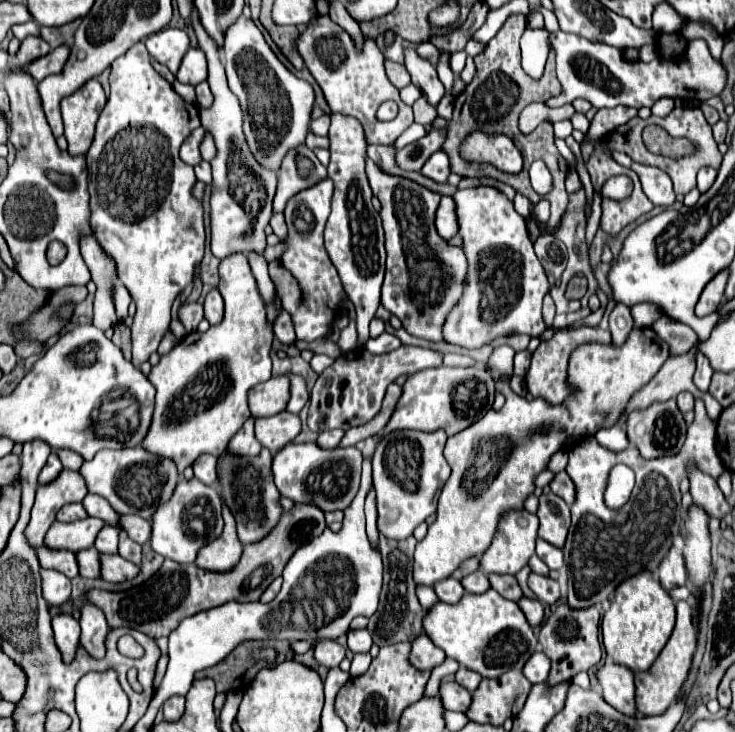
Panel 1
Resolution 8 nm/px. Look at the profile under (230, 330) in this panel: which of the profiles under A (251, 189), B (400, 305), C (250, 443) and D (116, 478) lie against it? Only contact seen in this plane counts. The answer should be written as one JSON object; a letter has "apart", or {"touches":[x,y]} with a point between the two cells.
{"A":{"touches":[232,252]},"B":"apart","C":{"touches":[235,433]},"D":{"touches":[163,456]}}

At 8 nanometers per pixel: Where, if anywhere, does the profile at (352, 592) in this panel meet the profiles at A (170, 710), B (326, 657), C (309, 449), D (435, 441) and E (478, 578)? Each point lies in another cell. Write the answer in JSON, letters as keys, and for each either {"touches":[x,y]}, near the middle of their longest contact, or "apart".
{"A":{"touches":[175,694]},"B":{"touches":[327,638]},"C":{"touches":[359,485]},"D":{"touches":[371,473]},"E":"apart"}

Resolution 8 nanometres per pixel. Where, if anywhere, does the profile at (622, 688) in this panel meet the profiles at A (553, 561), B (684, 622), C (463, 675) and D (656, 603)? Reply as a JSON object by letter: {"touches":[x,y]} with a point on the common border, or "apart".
{"A":"apart","B":{"touches":[635,693]},"C":"apart","D":{"touches":[620,665]}}

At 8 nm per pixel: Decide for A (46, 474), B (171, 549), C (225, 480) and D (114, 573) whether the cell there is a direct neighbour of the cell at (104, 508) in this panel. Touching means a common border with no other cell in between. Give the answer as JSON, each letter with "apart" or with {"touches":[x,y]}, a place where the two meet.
{"A":"apart","B":"apart","C":"apart","D":"apart"}

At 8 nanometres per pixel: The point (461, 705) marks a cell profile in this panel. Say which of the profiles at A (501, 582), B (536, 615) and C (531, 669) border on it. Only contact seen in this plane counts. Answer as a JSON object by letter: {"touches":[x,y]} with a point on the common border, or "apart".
{"A":"apart","B":"apart","C":"apart"}

